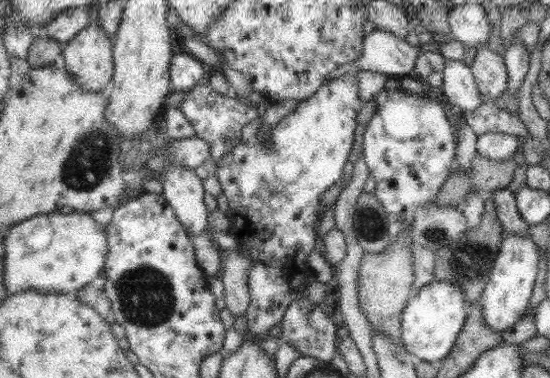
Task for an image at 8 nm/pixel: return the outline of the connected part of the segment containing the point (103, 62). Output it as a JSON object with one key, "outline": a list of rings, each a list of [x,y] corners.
{"outline":[[[92,18],[92,22],[85,25],[85,28],[75,38],[67,42],[67,47],[62,51],[65,60],[65,69],[74,77],[85,91],[102,91],[111,81],[114,72],[113,49],[114,40],[111,40],[98,21]]]}

